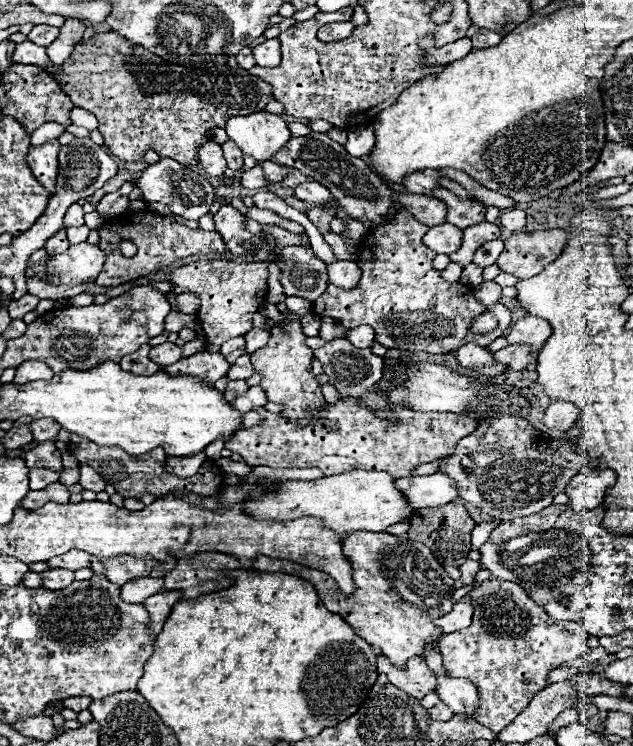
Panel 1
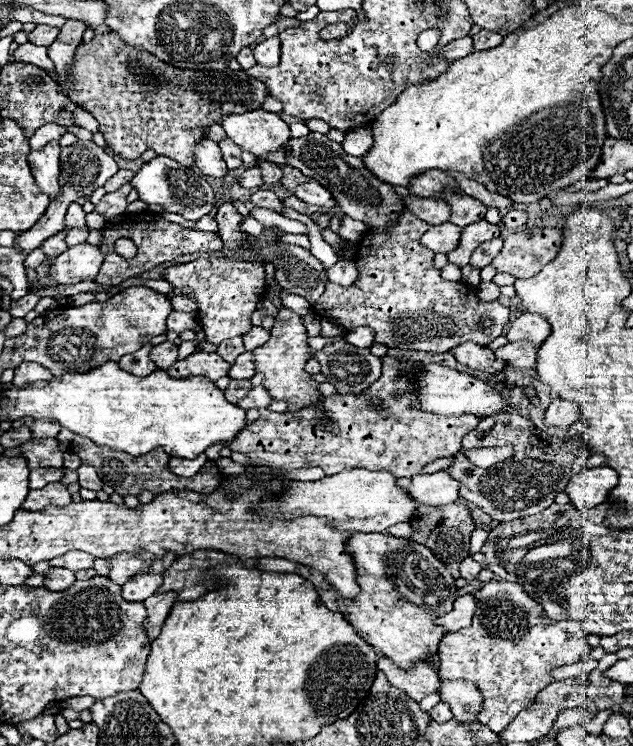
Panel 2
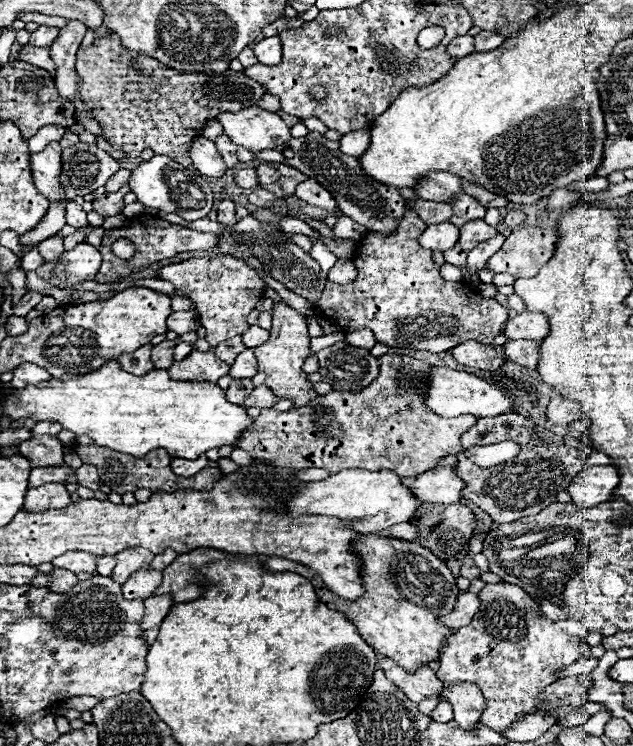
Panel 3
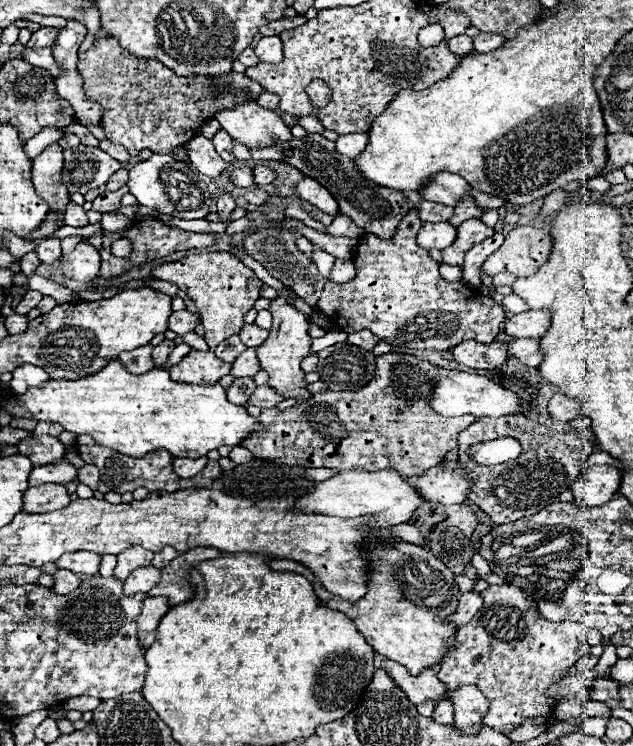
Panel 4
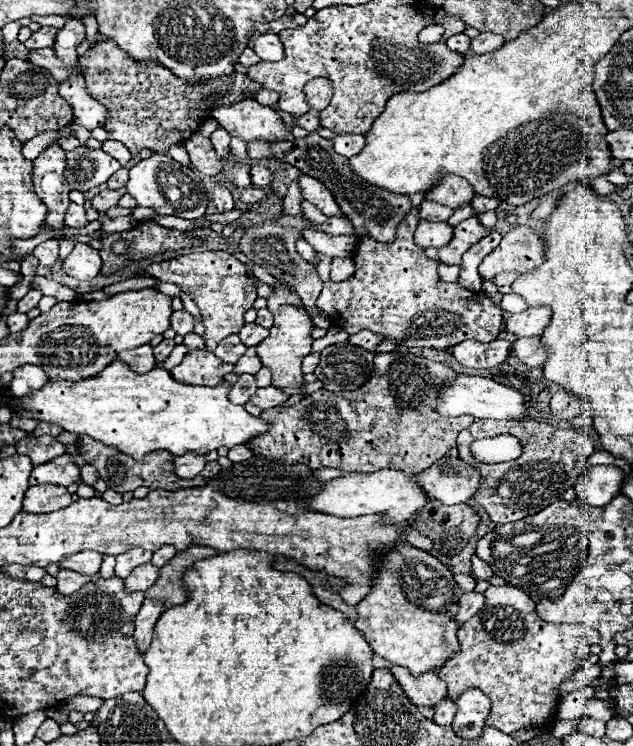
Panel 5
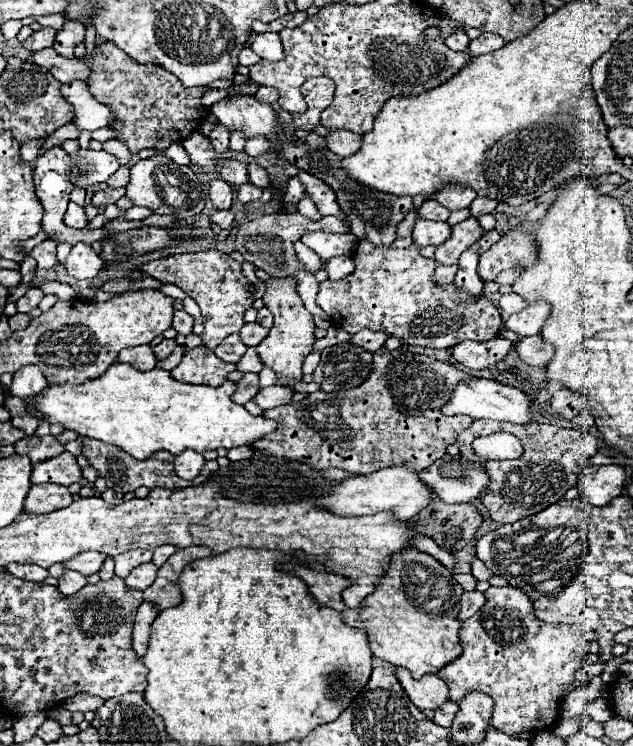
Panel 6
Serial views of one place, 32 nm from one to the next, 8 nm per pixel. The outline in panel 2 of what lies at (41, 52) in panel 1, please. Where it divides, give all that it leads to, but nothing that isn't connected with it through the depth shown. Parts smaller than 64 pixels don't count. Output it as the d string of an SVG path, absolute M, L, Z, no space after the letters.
M32 42L20 44L18 50L14 52L14 60L16 62L24 62L24 64L34 64L40 66L44 70L52 70L54 64L48 58L48 50L44 46L34 46Z

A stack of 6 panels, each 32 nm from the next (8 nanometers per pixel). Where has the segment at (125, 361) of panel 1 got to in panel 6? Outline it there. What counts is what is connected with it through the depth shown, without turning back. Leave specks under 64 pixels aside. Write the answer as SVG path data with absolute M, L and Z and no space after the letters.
M146 344L146 346L136 346L136 348L130 348L130 350L122 350L118 354L118 360L120 362L126 362L130 364L132 368L136 370L142 370L142 372L148 372L156 366L156 358L154 358L154 352L152 348Z

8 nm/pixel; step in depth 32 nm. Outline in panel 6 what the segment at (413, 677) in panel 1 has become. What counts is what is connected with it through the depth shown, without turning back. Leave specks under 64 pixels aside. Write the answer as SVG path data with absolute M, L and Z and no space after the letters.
M394 668L394 672L400 686L418 708L436 710L438 706L442 706L442 702L446 702L448 686L436 674L424 674L420 680L414 680L410 670Z

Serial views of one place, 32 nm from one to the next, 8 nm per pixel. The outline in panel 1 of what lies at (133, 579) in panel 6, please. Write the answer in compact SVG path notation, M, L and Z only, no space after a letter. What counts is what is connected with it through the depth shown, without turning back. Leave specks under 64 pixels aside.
M136 578L134 582L126 582L126 586L122 586L122 600L130 602L130 604L144 604L150 596L162 592L162 578Z

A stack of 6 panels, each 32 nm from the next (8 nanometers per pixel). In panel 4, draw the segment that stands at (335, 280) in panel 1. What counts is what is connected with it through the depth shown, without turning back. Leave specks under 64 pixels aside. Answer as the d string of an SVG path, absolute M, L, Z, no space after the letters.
M344 258L344 260L336 260L334 262L334 268L330 270L330 278L328 280L342 284L342 282L350 282L354 276L356 276L354 262L348 260L348 258Z

